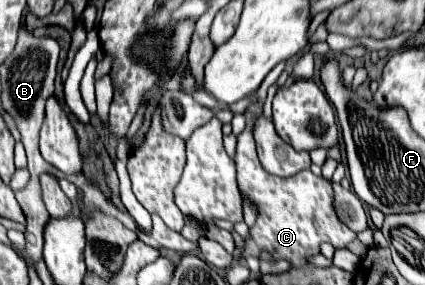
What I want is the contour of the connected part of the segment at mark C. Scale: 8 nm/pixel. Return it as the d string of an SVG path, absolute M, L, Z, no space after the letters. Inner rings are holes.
M278 63L278 67L274 67L274 71L270 71L270 75L266 75L260 89L256 91L258 103L250 105L250 109L246 111L248 123L246 123L246 129L237 136L234 162L240 192L248 195L258 205L258 211L260 211L260 215L256 219L256 225L250 227L250 235L244 239L242 259L260 257L262 251L268 251L274 261L286 259L294 269L298 269L298 267L306 267L308 259L312 255L320 253L320 245L324 241L328 241L336 249L340 249L340 247L346 247L348 243L352 243L356 239L356 233L348 229L336 217L334 207L332 207L332 185L330 185L330 181L326 181L322 177L316 177L308 169L300 171L300 173L296 173L294 177L288 177L288 179L274 177L258 161L256 143L254 143L254 137L252 137L252 119L256 119L258 113L262 113L266 91L272 83L276 83L276 79L280 77L284 65L286 63Z

